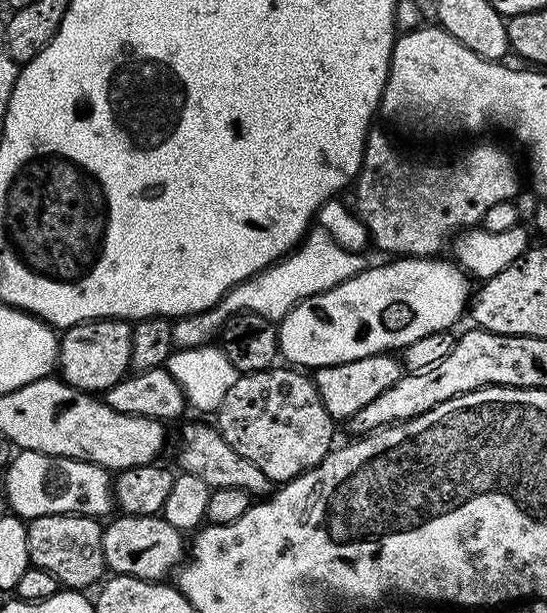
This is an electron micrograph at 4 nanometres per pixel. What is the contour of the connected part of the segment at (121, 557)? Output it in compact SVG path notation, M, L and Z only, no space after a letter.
M117 516L117 521L109 520L104 529L104 564L113 574L126 577L137 577L143 581L160 581L163 573L177 568L186 557L186 537L181 530L176 529L163 516L129 517Z

